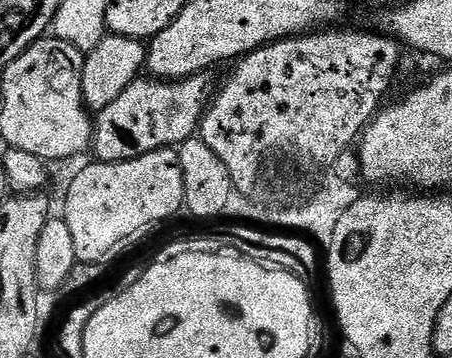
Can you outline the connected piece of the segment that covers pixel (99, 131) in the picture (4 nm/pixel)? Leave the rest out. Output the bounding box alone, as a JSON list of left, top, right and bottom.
[94,73,213,162]

